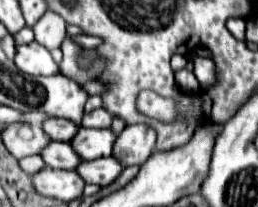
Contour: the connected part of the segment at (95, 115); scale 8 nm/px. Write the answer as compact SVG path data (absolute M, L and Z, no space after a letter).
M99 108L99 110L93 110L89 114L83 116L81 120L81 126L83 128L103 128L103 126L111 126L111 114L105 110L105 108Z

